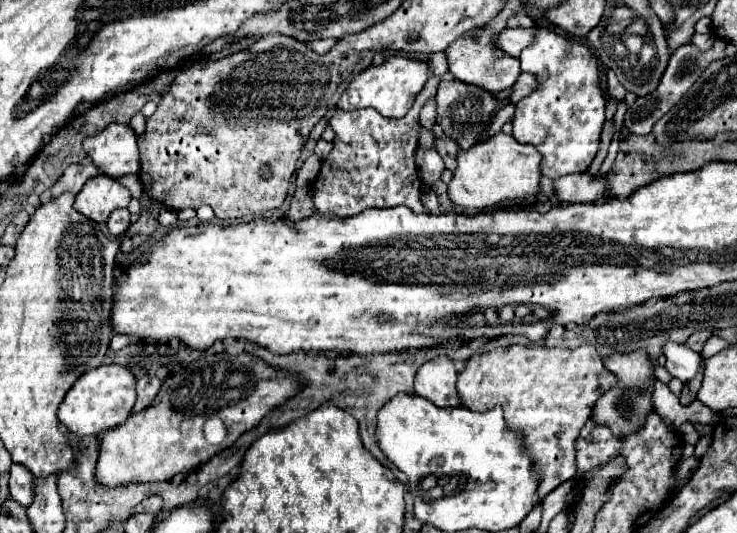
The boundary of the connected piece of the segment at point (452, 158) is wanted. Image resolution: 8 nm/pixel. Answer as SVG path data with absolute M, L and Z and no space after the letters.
M443 135L443 137L435 139L435 147L437 147L439 155L443 157L445 167L447 167L449 171L453 171L453 169L455 169L455 163L457 163L457 151L459 151L459 145L457 145L453 139L449 139L449 137Z

